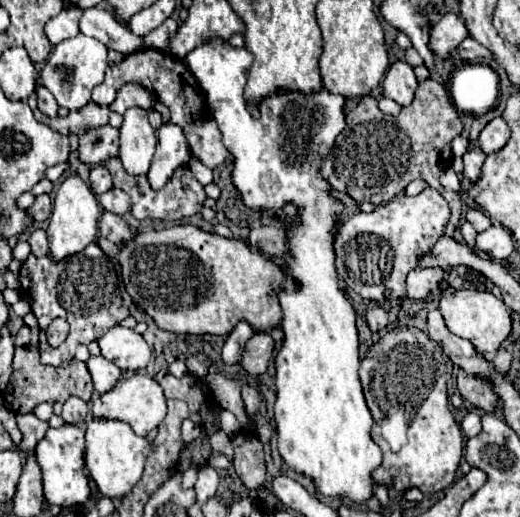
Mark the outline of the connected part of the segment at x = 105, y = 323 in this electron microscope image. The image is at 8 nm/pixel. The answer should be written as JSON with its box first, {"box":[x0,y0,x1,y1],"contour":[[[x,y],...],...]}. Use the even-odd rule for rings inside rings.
{"box":[19,243,129,367],"contour":[[[91,243],[83,251],[65,257],[63,261],[55,261],[49,255],[35,257],[31,253],[21,265],[19,283],[21,297],[31,305],[31,311],[41,327],[39,351],[43,365],[67,367],[73,361],[77,345],[89,345],[91,341],[99,339],[109,327],[129,317],[129,309],[123,305],[121,293],[117,289],[117,273],[113,261],[99,247],[99,243]],[[55,317],[63,317],[69,323],[71,331],[63,345],[59,345],[57,349],[49,349],[45,347],[45,329]]]}

